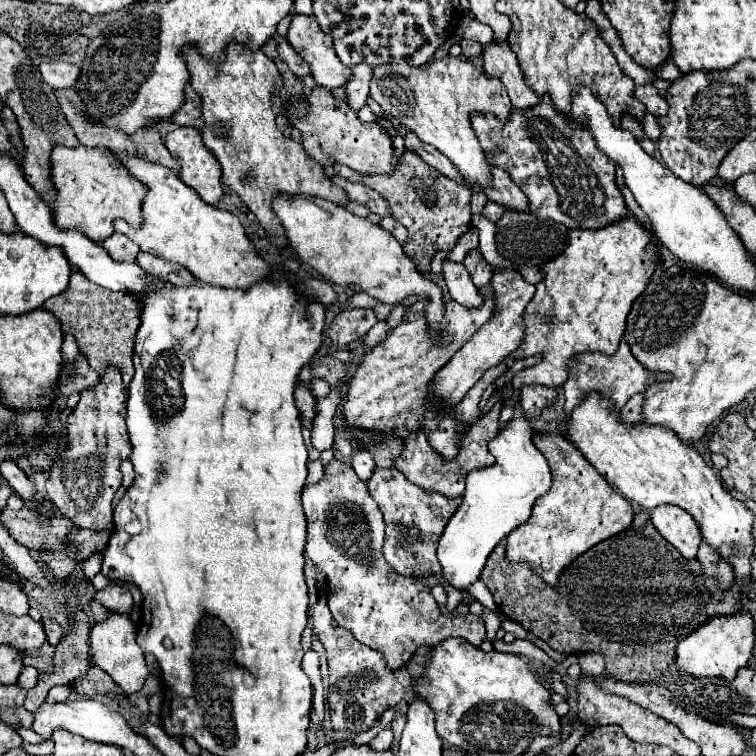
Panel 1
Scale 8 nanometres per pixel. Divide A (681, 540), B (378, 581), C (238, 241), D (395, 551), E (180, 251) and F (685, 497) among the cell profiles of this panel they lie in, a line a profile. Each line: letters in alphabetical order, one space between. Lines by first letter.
A
B
C E
D
F

